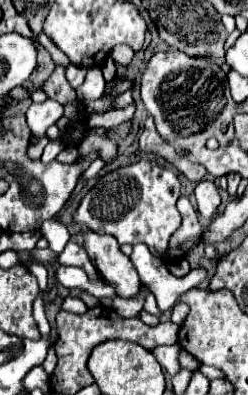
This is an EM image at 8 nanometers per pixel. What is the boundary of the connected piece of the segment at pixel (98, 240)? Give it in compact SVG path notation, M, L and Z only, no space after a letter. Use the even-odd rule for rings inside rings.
M85 231L85 249L107 285L113 285L117 297L135 297L141 291L141 281L127 255L121 253L117 239Z

